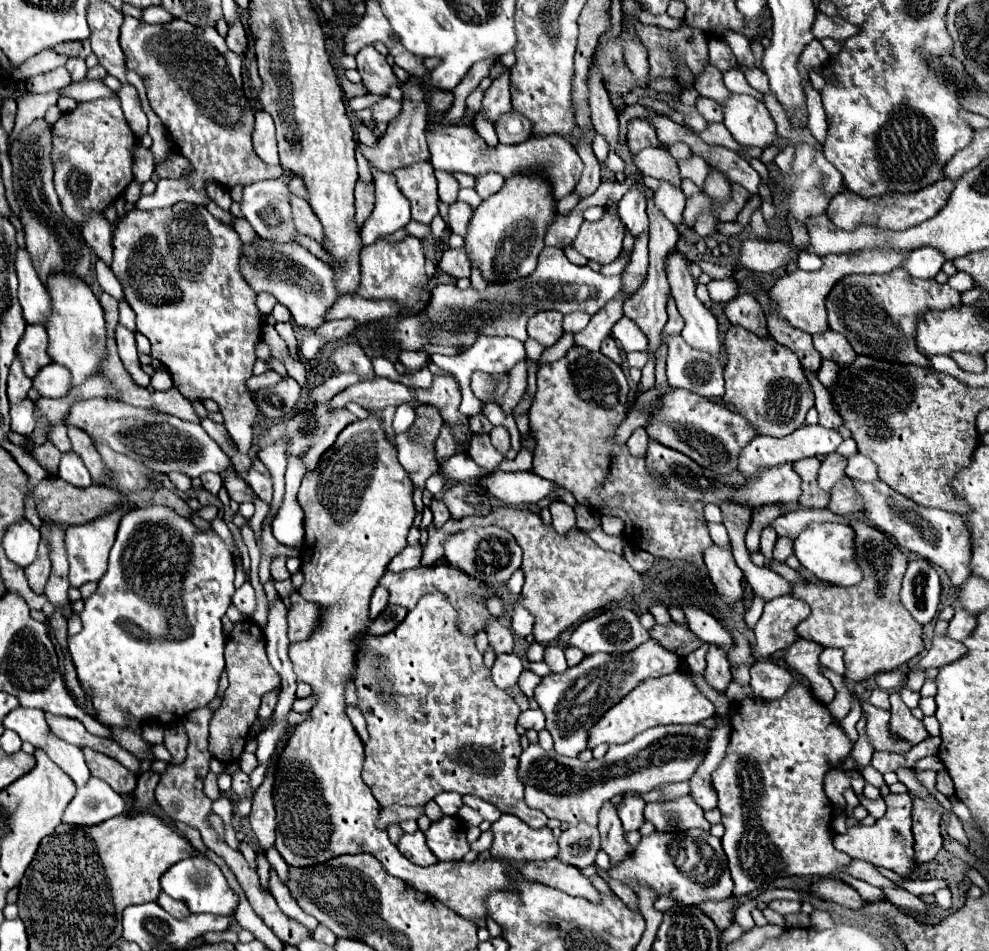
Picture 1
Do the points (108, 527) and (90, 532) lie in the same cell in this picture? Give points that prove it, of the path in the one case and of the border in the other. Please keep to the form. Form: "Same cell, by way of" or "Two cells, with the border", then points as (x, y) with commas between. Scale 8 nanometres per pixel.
Same cell, by way of (98, 529)

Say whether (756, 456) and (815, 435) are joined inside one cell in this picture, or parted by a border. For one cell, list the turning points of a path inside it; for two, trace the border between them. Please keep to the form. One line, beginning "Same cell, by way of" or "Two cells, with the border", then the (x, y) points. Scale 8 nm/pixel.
Same cell, by way of (756, 457), (767, 460)

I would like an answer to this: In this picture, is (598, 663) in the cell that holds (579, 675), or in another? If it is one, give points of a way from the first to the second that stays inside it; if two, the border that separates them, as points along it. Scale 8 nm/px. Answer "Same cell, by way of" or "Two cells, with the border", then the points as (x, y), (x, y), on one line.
Same cell, by way of (586, 667)

